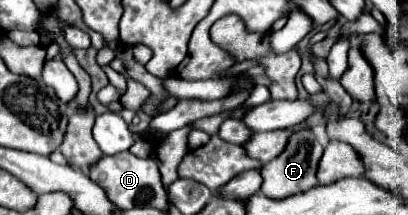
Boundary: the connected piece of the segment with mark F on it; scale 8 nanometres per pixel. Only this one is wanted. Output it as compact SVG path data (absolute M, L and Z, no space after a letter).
M293 128L285 150L277 158L273 158L271 162L263 164L261 192L271 198L283 198L283 196L291 196L295 192L305 192L313 186L317 186L315 172L317 172L317 162L319 162L321 154L323 154L323 146L319 144L319 140L315 138L311 128Z

